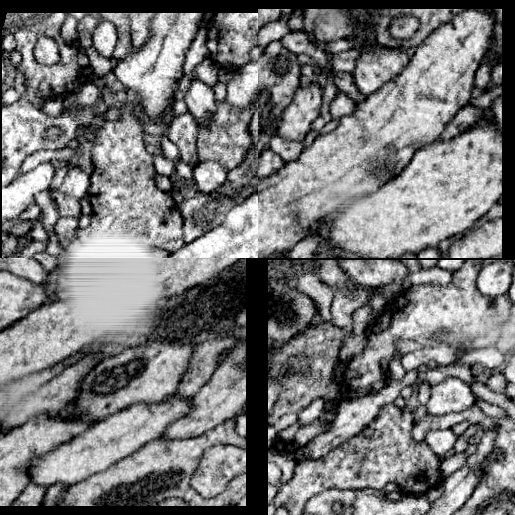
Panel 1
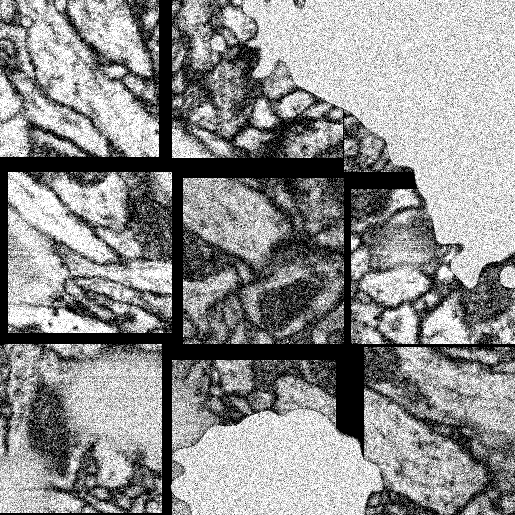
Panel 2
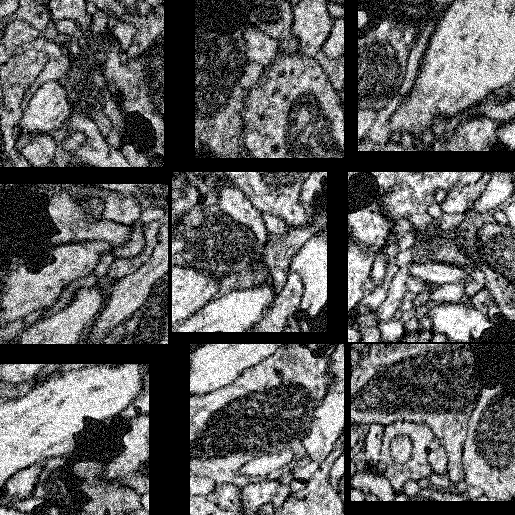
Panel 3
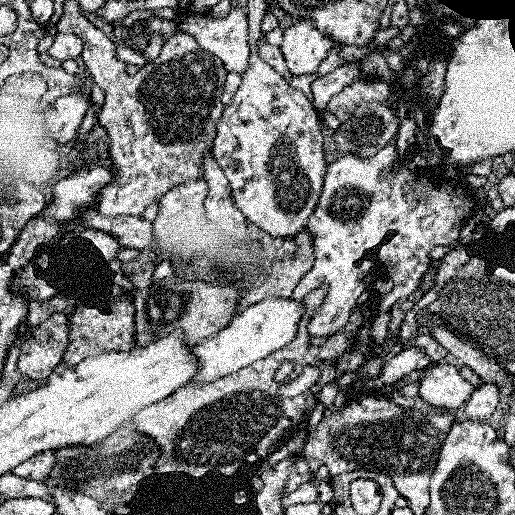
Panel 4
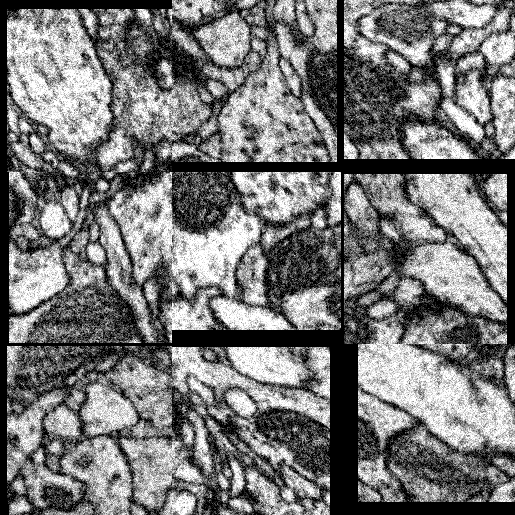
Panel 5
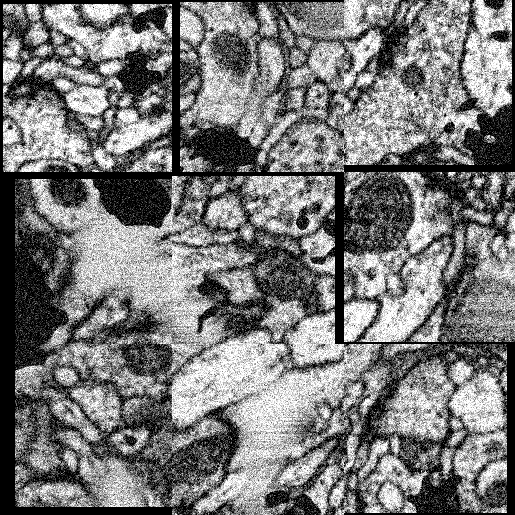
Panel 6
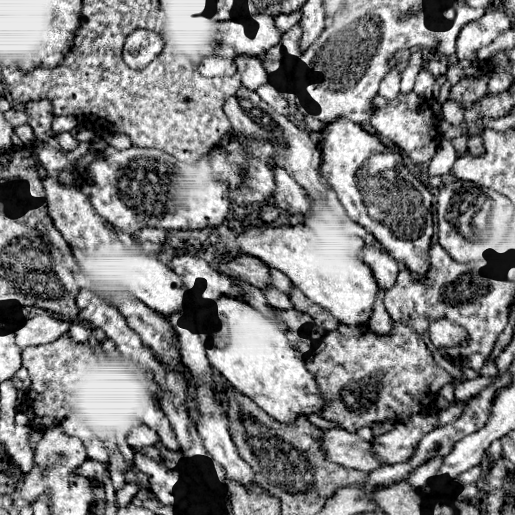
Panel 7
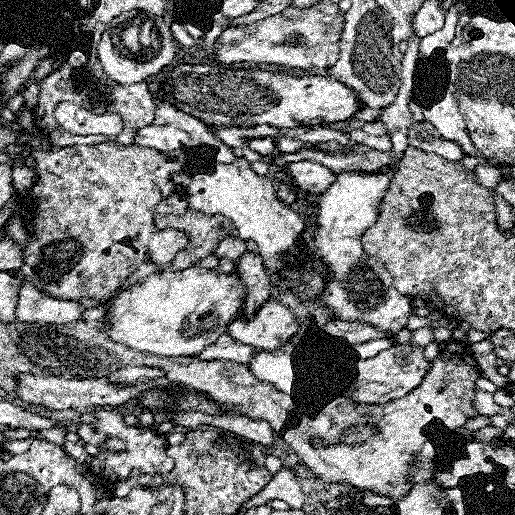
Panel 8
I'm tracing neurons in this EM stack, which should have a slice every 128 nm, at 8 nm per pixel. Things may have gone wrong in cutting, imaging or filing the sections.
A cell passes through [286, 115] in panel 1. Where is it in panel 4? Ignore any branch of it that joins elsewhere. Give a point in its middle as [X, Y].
[304, 50]

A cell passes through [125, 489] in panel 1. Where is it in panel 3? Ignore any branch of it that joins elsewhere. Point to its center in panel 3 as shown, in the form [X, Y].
[270, 409]

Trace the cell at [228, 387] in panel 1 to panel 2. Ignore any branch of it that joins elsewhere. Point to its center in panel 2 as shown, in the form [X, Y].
[160, 277]

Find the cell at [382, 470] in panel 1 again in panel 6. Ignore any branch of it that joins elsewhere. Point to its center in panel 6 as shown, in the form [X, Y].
[418, 457]

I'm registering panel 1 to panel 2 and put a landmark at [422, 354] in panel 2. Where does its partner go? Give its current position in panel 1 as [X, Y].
[394, 108]

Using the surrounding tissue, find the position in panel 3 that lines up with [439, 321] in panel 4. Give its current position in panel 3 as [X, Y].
[466, 270]

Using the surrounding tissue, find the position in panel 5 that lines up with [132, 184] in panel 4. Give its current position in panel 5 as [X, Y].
[416, 207]

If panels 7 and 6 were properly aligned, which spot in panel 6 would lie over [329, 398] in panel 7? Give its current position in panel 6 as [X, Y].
[182, 379]

